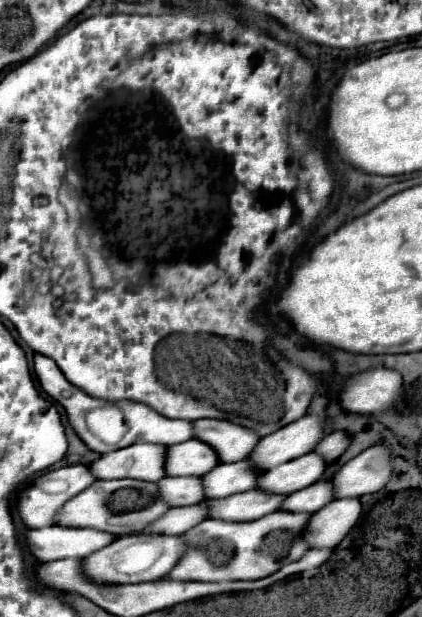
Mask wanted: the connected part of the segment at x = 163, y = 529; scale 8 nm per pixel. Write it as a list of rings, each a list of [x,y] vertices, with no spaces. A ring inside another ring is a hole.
[[[199,501],[195,505],[187,505],[187,507],[173,507],[171,513],[167,513],[167,517],[163,517],[163,521],[155,521],[155,525],[151,525],[151,529],[145,529],[145,533],[167,533],[167,535],[181,535],[185,531],[189,531],[191,527],[199,525],[201,521],[209,519],[209,503],[207,501]]]

